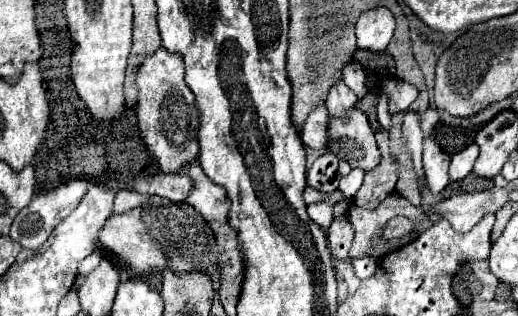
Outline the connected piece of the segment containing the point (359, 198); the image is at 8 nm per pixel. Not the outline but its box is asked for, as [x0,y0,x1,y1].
[356,129,398,209]

